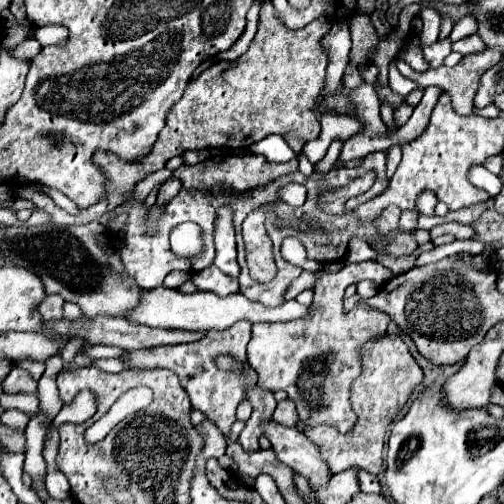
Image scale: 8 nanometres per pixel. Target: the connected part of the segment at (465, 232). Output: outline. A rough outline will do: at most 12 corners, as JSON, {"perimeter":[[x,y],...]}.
{"perimeter":[[446,222],[430,230],[432,239],[448,233],[456,239],[472,239],[469,225]]}

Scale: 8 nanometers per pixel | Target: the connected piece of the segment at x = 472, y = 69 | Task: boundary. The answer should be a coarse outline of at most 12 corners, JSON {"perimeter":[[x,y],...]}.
{"perimeter":[[497,49],[463,57],[459,65],[417,73],[399,58],[396,67],[423,89],[451,95],[459,115],[475,111],[479,79],[503,55]]}

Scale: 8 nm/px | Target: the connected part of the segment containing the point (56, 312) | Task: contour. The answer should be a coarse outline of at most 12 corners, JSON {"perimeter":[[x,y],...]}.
{"perimeter":[[47,295],[39,305],[45,321],[63,319],[59,295]]}

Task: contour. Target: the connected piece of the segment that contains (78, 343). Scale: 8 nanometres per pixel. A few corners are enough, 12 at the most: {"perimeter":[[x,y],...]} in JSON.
{"perimeter":[[81,337],[69,340],[62,349],[63,370],[68,370],[85,340]]}

